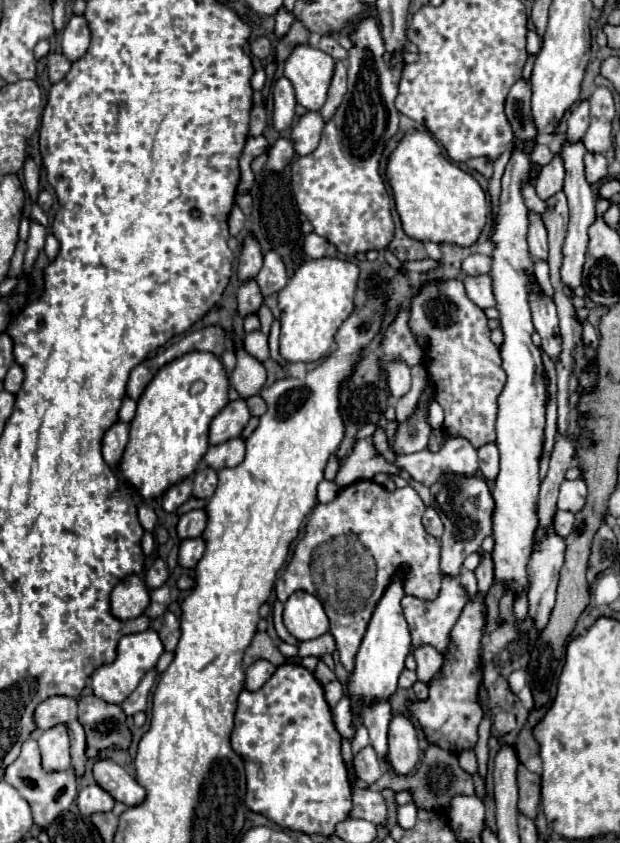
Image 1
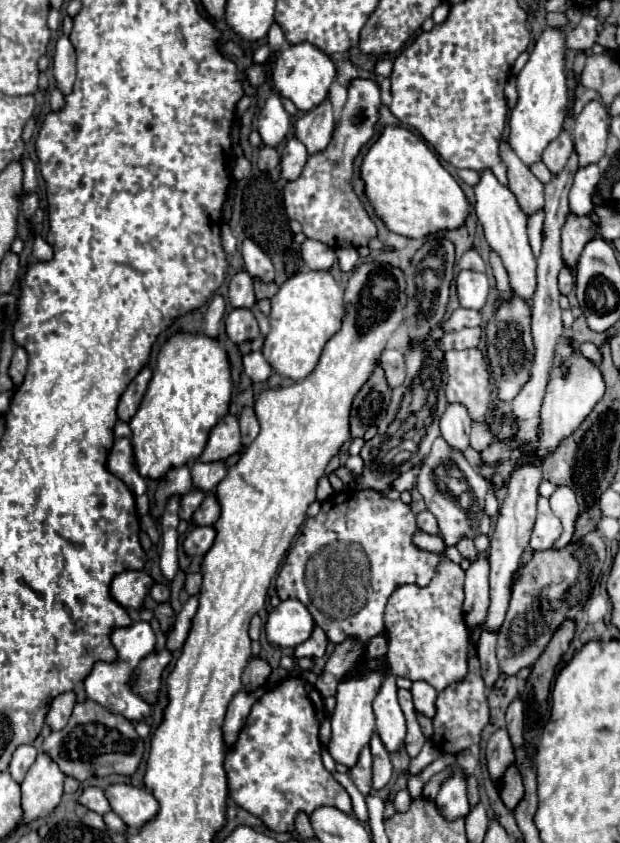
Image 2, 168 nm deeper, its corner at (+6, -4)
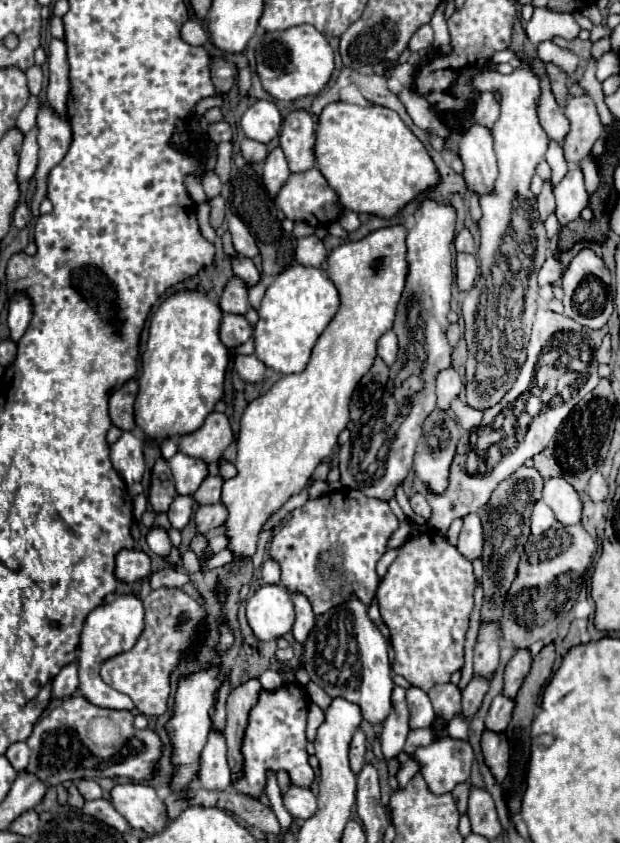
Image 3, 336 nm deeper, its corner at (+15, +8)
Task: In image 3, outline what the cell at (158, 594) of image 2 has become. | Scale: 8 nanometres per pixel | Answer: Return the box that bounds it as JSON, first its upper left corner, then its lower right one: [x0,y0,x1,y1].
[101,588,207,716]

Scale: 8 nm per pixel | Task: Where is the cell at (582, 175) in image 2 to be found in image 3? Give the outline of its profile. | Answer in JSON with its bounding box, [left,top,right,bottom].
[555,166,589,226]

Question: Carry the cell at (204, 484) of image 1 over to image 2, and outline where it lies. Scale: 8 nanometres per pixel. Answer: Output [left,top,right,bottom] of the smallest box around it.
[178,488,206,520]

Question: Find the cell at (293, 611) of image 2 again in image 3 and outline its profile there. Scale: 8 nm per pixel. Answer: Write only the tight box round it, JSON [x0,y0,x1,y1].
[247,584,295,640]

